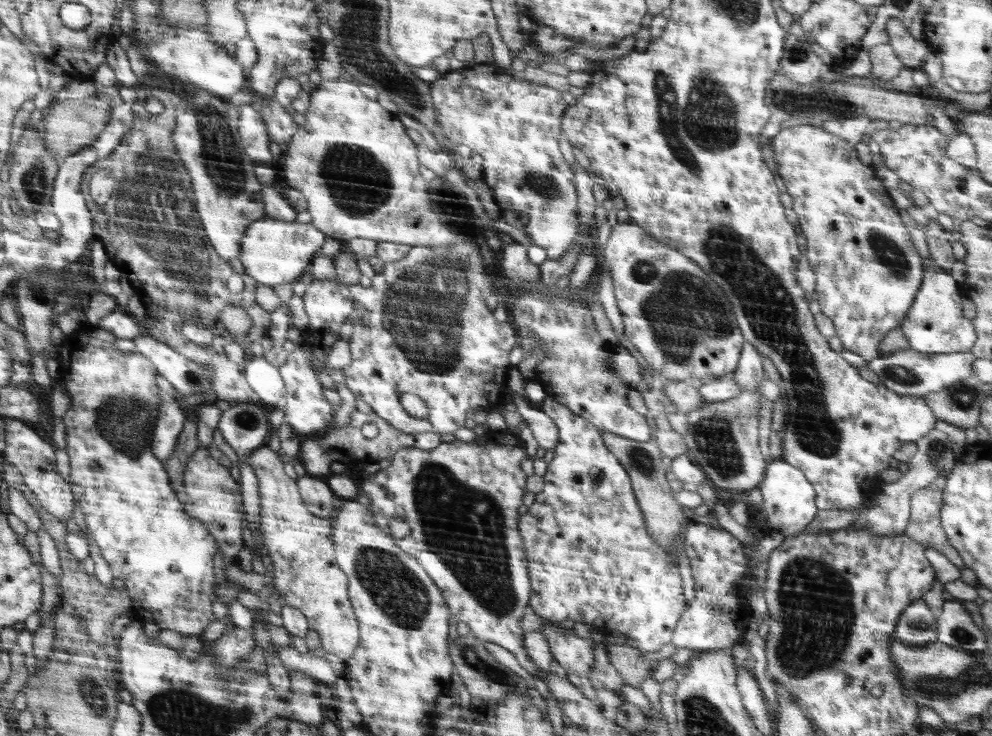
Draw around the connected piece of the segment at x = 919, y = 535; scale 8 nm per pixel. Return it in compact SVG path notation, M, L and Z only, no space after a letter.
M939 476L930 486L912 494L909 523L903 534L923 544L925 548L938 550L961 571L965 568L964 561L948 542L947 534L941 527L940 512L944 506L945 478L946 476Z

